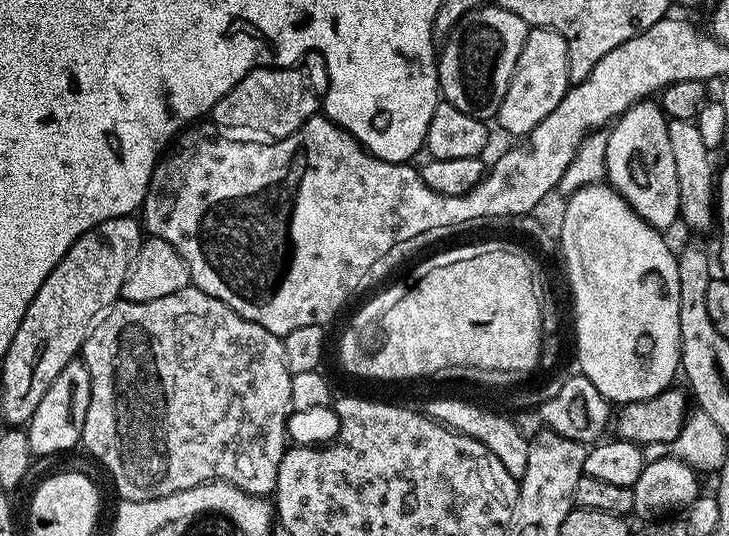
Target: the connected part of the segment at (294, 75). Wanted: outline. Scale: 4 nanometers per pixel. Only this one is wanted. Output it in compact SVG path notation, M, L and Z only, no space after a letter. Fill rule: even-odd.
M299 67L291 68L255 68L230 90L212 108L210 120L217 124L217 129L250 128L262 132L268 138L281 139L290 136L305 124L311 116L317 115L316 92L308 85L306 77Z

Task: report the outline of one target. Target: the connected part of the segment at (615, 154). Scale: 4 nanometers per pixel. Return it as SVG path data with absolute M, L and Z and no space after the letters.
M655 99L630 106L611 125L606 146L606 180L611 187L651 226L667 230L680 220L678 170L670 150L669 119Z

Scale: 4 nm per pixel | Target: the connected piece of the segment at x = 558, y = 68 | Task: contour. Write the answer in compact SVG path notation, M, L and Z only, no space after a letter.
M532 28L526 38L526 46L522 46L522 54L518 54L518 64L514 66L506 98L502 98L495 123L512 136L527 137L534 126L538 126L538 122L542 122L542 118L562 102L569 87L568 47L562 34L553 28Z

